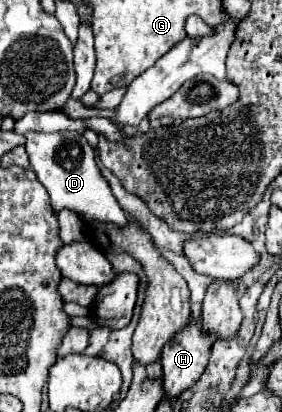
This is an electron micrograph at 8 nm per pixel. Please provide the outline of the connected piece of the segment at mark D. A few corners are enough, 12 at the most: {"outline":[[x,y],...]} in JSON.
{"outline":[[27,131],[53,209],[127,225],[77,131]]}

